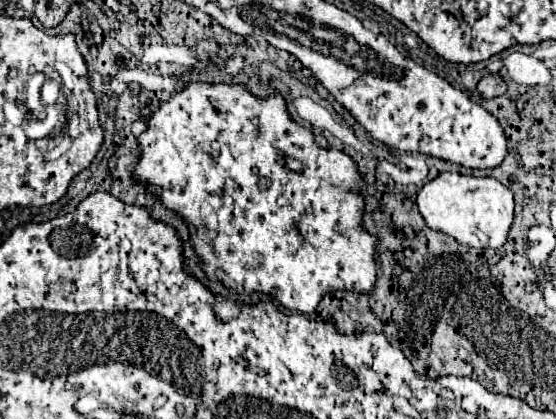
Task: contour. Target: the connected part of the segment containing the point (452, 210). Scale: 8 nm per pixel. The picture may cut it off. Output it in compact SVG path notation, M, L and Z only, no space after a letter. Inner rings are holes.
M439 173L417 193L417 209L429 229L445 233L475 249L499 249L507 241L513 223L513 193L495 177L475 177L461 173Z

